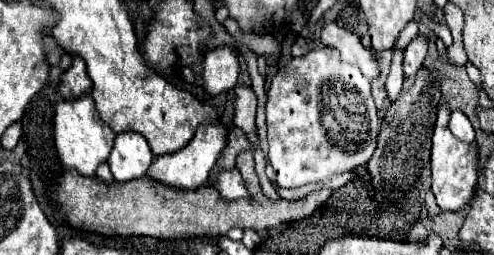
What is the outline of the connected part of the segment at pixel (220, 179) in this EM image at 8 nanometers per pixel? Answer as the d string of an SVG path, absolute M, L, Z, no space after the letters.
M237 166L231 170L221 168L217 174L213 174L213 186L219 190L223 200L245 198L245 200L253 202L251 194L247 194L247 190L245 190L245 184L243 184L243 178L241 178Z

